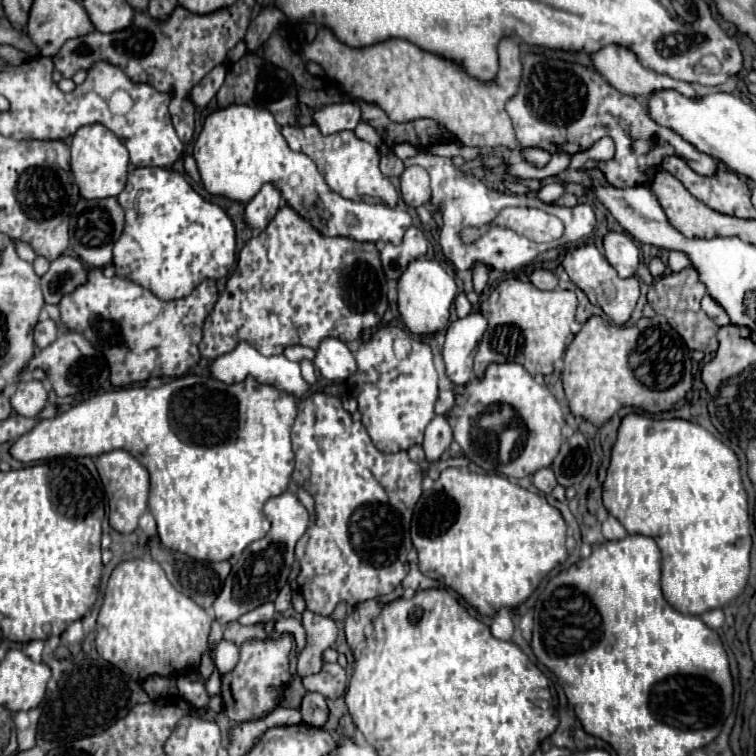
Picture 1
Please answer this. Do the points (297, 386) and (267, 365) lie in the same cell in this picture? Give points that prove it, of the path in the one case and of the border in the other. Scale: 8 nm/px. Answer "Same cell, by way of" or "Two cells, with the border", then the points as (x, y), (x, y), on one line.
Same cell, by way of (292, 384), (282, 378)

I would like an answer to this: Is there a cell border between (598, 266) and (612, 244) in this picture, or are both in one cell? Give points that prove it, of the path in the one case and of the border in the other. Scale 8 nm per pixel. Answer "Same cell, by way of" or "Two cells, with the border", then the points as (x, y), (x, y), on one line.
Two cells, with the border (602, 251), (607, 262), (615, 268), (621, 278), (626, 279), (637, 275)

